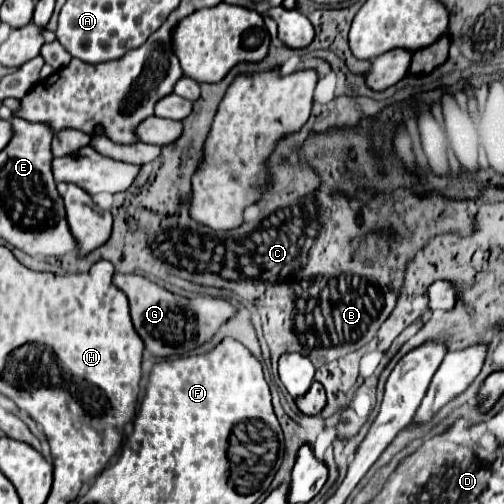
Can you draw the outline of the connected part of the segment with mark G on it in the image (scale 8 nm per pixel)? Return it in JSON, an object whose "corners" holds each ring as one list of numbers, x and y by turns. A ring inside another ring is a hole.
{"corners":[[115,274,113,284,127,294,133,326,141,336,145,350,151,352,153,356,189,354,195,348,207,344,217,334,217,330,237,314,235,306,225,298,213,298,213,296,185,298,137,274]]}

